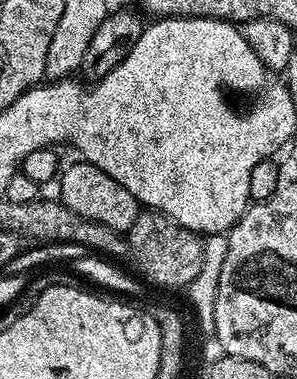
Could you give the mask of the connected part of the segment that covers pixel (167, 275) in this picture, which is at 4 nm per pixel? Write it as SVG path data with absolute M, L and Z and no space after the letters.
M146 210L142 213L135 225L131 225L127 236L135 260L137 259L138 269L157 287L188 288L189 283L195 281L195 277L199 277L201 266L207 258L207 247L202 236L179 225L160 211Z

